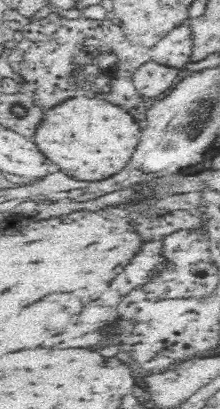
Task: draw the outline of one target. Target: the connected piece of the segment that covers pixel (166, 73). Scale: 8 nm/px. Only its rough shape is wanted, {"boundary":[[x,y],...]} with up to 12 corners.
{"boundary":[[151,60],[133,81],[150,103],[169,92],[182,74]]}

